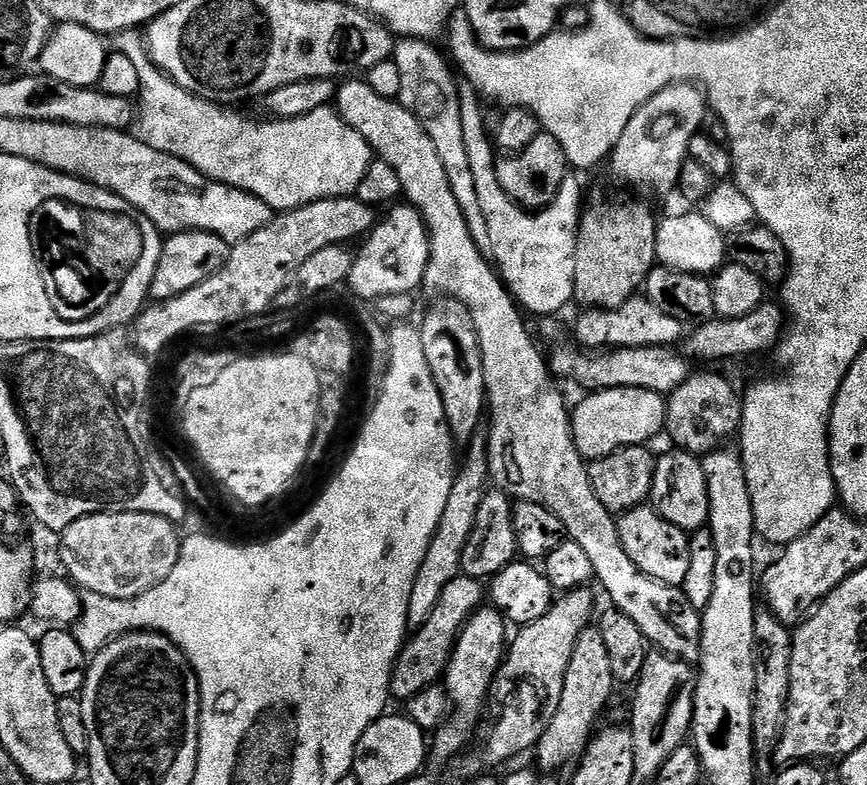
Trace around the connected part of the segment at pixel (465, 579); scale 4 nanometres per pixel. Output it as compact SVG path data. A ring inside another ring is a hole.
M463 574L455 576L450 581L446 590L442 590L438 606L430 610L430 618L426 618L424 625L415 629L404 641L404 646L392 668L392 681L388 687L393 701L407 702L414 698L414 694L422 694L422 690L426 690L431 684L440 684L443 681L464 623L481 608L485 600L486 588L481 581Z

